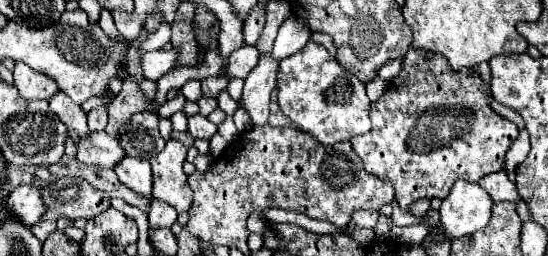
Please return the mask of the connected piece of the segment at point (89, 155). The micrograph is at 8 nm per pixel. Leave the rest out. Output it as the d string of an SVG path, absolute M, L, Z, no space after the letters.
M89 131L89 135L77 143L77 161L85 165L111 169L119 159L123 159L119 141L105 131Z

